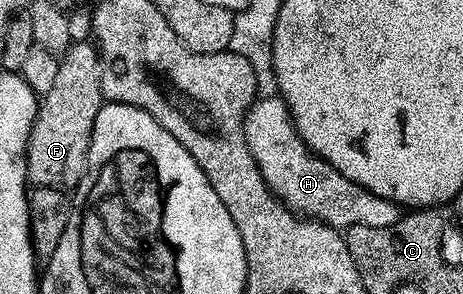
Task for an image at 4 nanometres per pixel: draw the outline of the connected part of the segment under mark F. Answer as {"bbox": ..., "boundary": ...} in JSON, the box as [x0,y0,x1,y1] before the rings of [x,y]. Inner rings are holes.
{"bbox":[27,41,105,188],"boundary":[[[72,41],[58,61],[53,88],[42,95],[27,141],[27,180],[35,188],[74,188],[79,185],[87,167],[91,129],[105,101],[101,92],[99,52],[90,41]]]}

